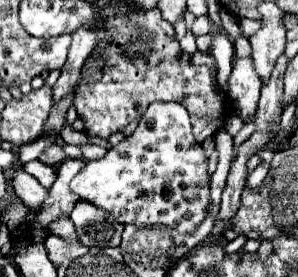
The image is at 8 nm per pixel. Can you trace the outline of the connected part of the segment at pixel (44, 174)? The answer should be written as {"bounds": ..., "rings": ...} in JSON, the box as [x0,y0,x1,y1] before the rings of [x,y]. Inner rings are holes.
{"bounds":[25,160,57,188],"rings":[[[31,160],[25,164],[25,172],[29,172],[31,176],[35,176],[39,180],[39,184],[43,184],[45,188],[51,188],[51,184],[55,182],[57,174],[55,174],[55,168],[39,162],[39,160]]]}

